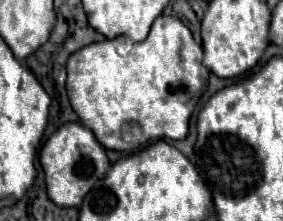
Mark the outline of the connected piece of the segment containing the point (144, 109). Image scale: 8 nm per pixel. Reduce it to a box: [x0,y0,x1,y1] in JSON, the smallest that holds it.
[67,16,209,152]

